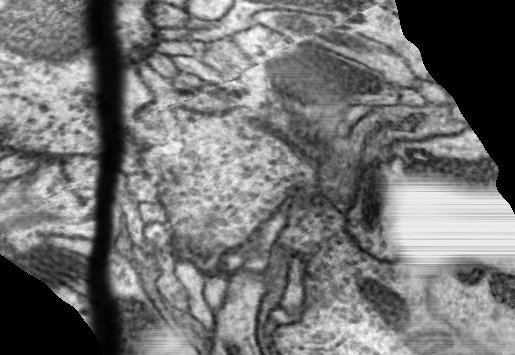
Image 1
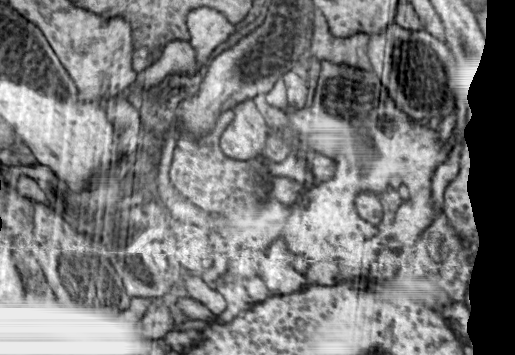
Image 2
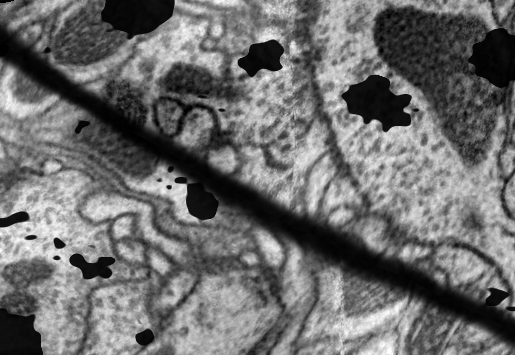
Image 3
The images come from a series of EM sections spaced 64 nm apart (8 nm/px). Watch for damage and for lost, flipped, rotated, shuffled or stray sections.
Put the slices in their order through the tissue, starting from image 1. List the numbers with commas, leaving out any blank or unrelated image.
1, 2, 3

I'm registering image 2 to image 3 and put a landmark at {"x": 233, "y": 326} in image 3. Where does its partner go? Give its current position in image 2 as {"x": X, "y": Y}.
{"x": 71, "y": 151}

